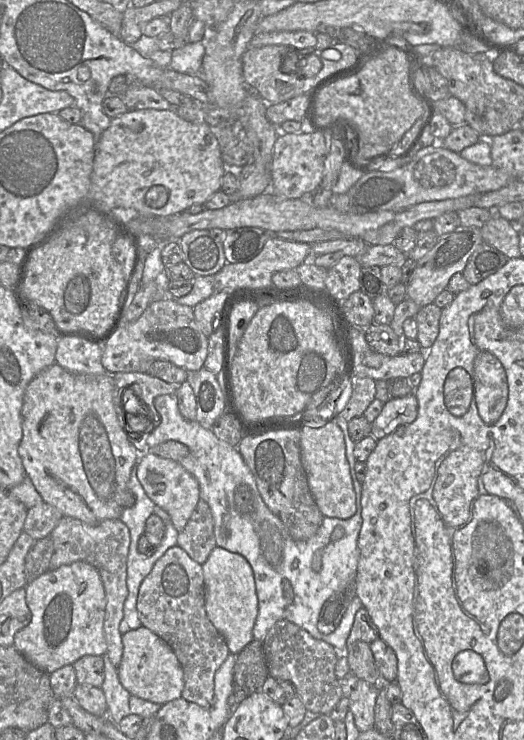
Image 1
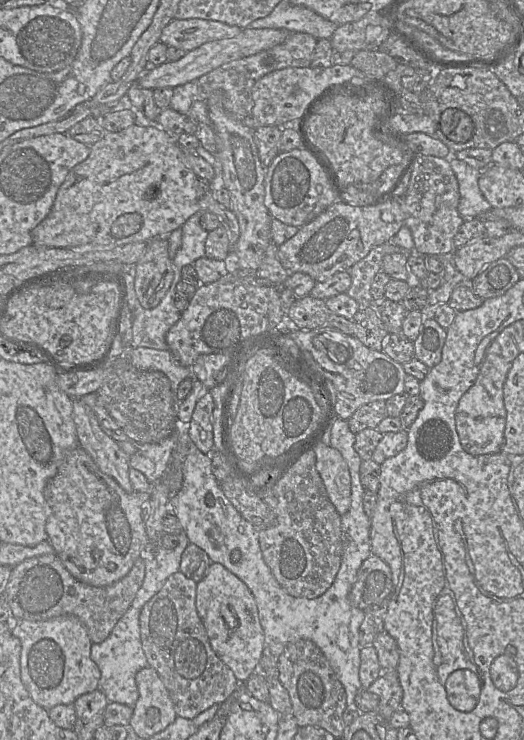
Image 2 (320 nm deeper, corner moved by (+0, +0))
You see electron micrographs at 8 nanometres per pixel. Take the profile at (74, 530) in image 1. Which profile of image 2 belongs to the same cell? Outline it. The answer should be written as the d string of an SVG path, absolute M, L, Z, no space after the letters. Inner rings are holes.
M53 554L28 558L12 568L4 591L11 609L12 621L44 621L71 615L85 626L92 643L103 642L120 618L130 608L145 576L145 565L138 558L129 573L119 581L104 587L91 586L75 579Z

